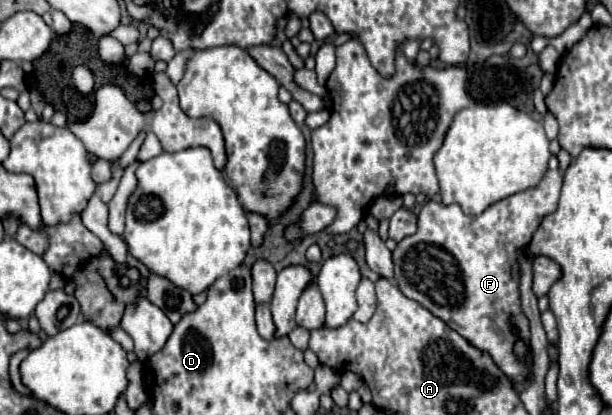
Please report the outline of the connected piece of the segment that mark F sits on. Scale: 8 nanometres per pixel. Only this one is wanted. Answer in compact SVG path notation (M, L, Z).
M548 169L536 187L514 193L480 215L466 215L458 203L444 205L428 199L418 215L418 231L404 237L392 253L400 291L446 321L474 347L488 351L494 363L516 383L524 383L528 369L512 353L510 323L520 327L522 339L528 341L530 337L528 319L520 309L516 257L520 247L528 247L542 217L558 207L560 187L560 171Z

